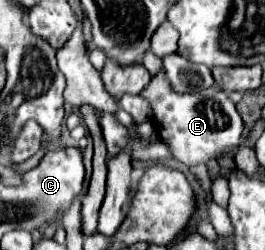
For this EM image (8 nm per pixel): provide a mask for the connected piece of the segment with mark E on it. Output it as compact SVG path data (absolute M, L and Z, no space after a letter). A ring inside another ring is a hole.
M165 69L153 75L147 89L143 89L141 97L149 101L153 109L153 123L163 141L169 143L173 157L181 159L185 165L197 165L207 161L207 157L213 157L223 147L239 145L241 133L243 133L243 121L233 105L233 101L227 97L223 89L213 85L211 89L201 89L195 93L175 93L171 83L167 81Z

